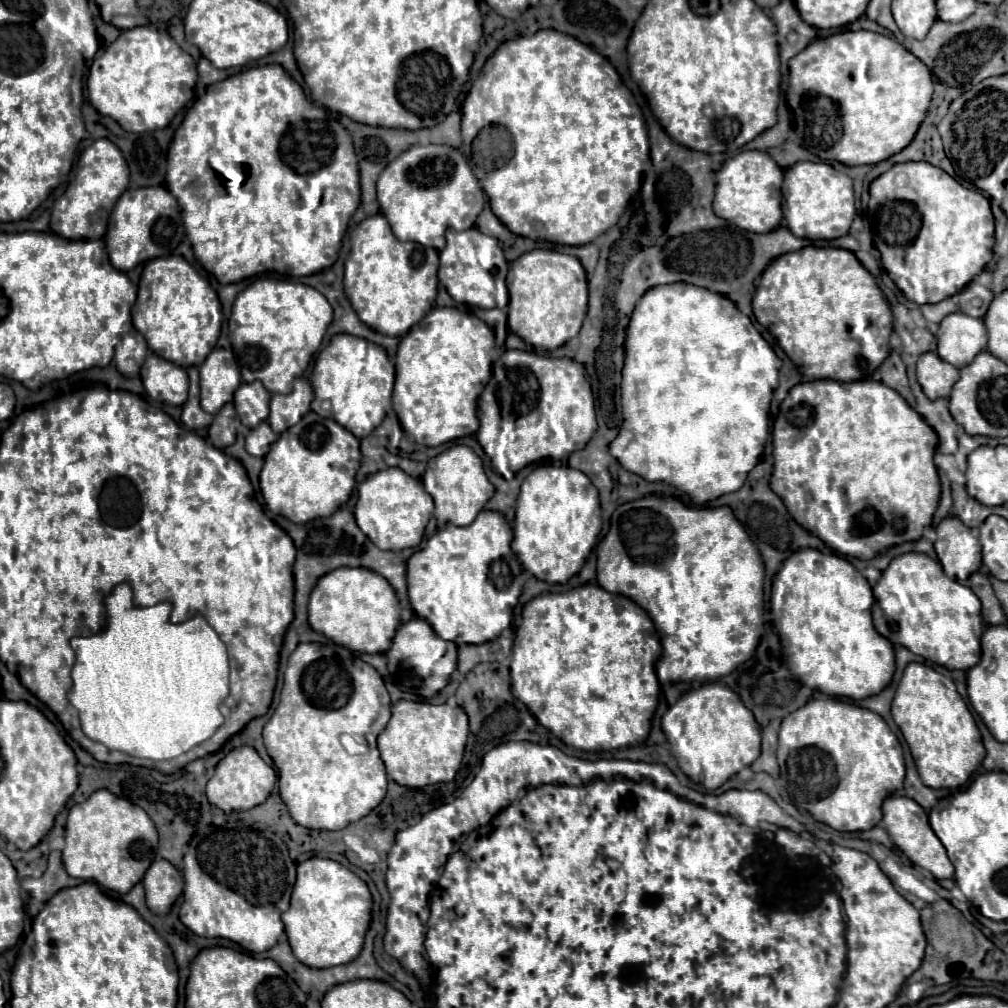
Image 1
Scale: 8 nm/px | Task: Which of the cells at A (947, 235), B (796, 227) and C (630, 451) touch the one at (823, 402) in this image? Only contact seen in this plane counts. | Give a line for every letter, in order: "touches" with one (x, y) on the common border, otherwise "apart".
A: apart
B: apart
C: touches (770, 428)

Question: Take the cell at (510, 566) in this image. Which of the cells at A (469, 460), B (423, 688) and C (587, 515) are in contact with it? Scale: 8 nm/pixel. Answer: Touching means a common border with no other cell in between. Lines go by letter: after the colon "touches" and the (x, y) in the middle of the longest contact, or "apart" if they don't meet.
A: touches (458, 525)
B: touches (434, 630)
C: touches (514, 551)

